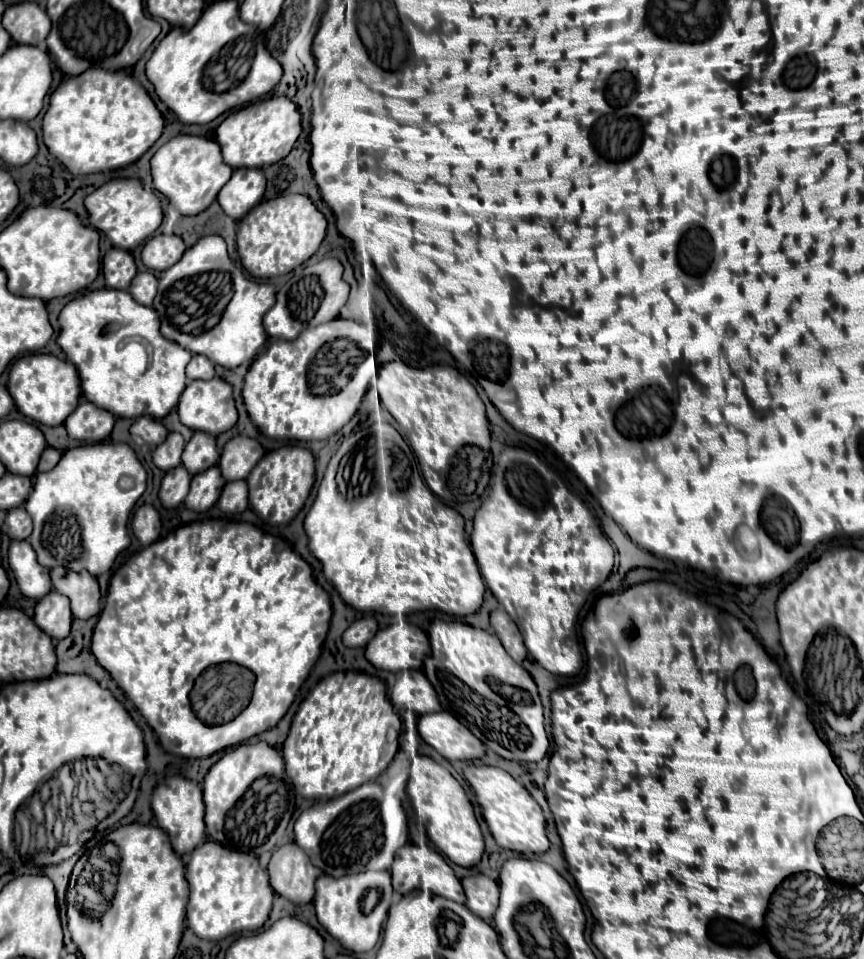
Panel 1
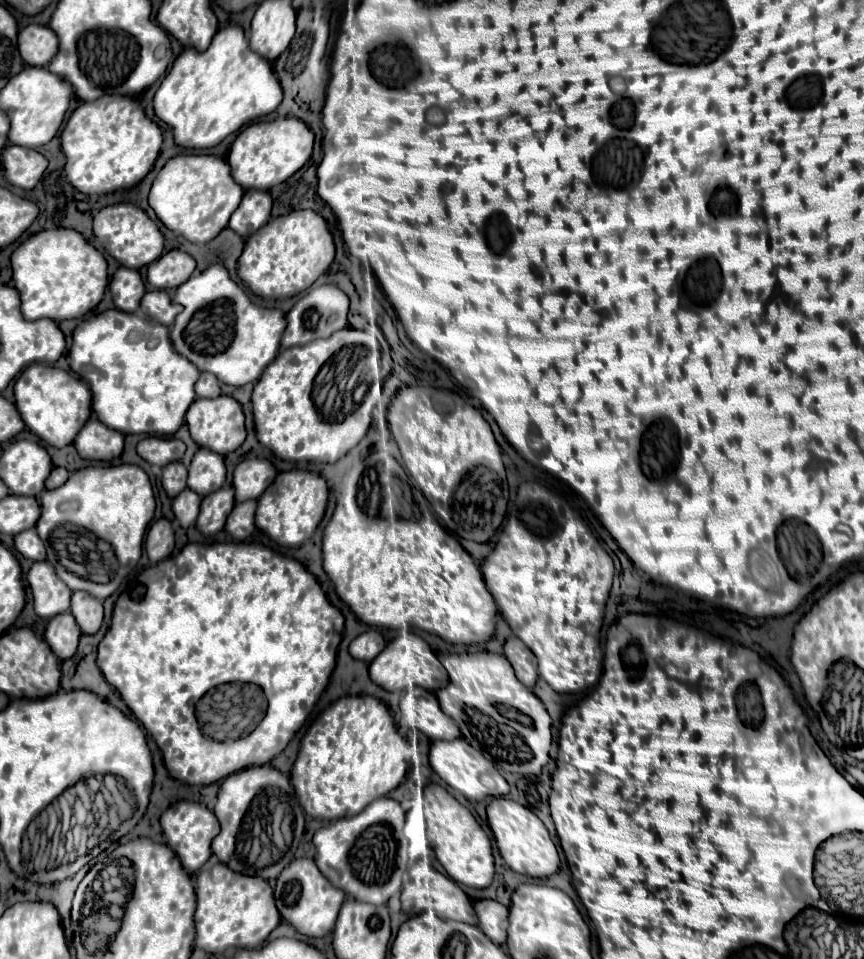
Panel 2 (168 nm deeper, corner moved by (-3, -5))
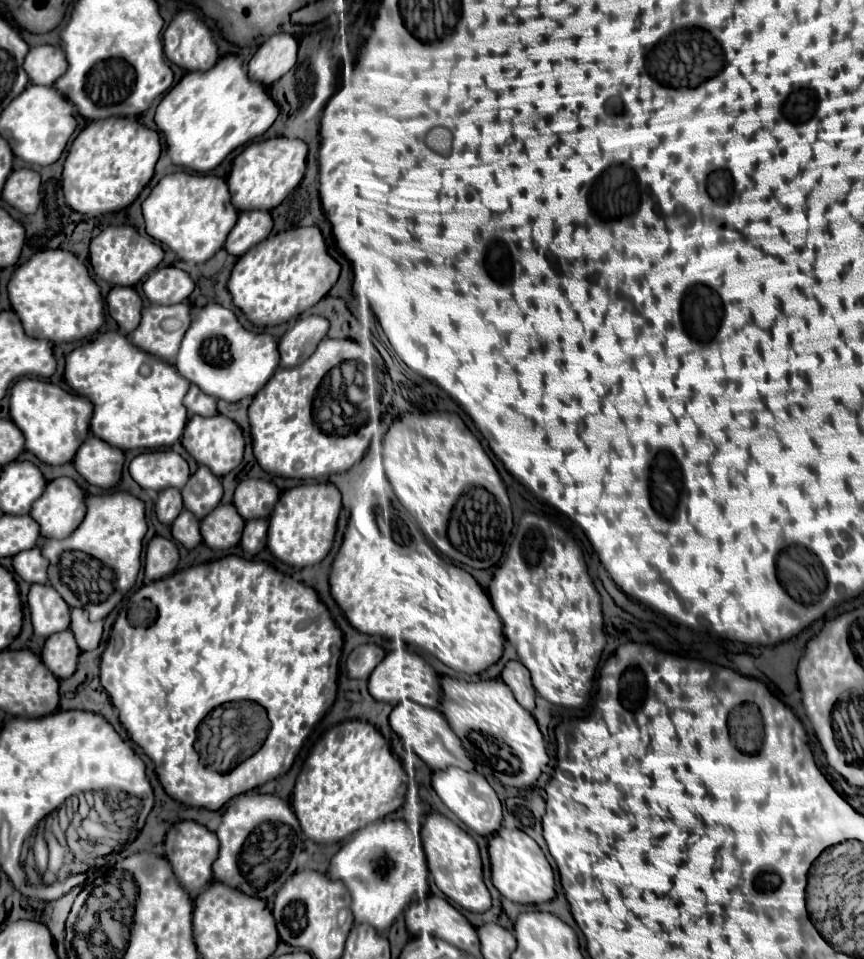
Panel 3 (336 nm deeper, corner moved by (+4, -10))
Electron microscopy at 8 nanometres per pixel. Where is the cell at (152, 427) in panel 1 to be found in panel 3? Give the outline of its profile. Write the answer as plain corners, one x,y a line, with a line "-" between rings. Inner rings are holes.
169,449
149,451
135,457
129,465
129,473
141,485
141,489
157,493
169,487
181,491
191,475
187,461

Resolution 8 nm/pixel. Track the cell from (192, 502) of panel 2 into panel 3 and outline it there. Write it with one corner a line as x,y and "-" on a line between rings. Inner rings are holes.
183,509
181,515
177,517
177,521
171,525
171,533
173,533
173,539
179,541
189,551
201,543
199,519
193,513
189,513
187,509

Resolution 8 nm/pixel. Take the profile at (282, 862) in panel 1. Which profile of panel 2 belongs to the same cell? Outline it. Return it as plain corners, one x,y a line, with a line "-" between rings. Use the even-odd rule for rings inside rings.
296,858
276,878
274,898
282,918
288,920
298,932
306,936
324,936
334,928
340,904
344,902
346,894
332,886
332,882
320,872
312,858

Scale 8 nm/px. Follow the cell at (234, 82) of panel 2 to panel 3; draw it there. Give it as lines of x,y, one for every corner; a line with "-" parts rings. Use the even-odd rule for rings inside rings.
235,55
221,57
217,65
205,73
187,73
171,91
167,91
161,97
161,103
155,111
155,123
165,133
167,151
175,165
193,169
197,173
209,173
217,169
229,153
233,153
237,147
253,141
255,137
261,137
277,119
279,109
275,101
271,99
265,85
259,81
251,81
241,59

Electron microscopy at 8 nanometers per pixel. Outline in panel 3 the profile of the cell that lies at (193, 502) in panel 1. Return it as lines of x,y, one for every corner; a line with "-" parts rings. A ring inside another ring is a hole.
219,505
201,521
201,535
207,547
213,551
225,551
239,545
243,527
245,519
241,519
233,505

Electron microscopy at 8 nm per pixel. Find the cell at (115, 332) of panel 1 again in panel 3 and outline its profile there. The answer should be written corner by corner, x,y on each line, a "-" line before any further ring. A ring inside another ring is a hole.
103,333
71,351
67,355
65,381
77,395
93,403
93,435
117,449
157,451
171,447
183,435
187,425
183,397
189,389
189,381
185,381
175,367
137,349
121,333

